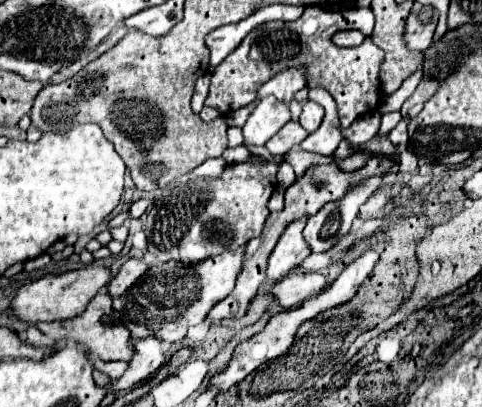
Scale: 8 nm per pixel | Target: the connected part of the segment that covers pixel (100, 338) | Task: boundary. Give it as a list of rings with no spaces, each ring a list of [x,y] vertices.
[[[98,293],[86,307],[86,311],[74,319],[68,321],[52,321],[52,323],[38,323],[40,331],[44,331],[54,341],[60,339],[72,339],[80,345],[84,345],[92,355],[96,355],[102,361],[130,361],[134,357],[134,345],[130,341],[130,331],[126,325],[122,325],[122,319],[118,317],[118,311],[112,309],[112,297]]]

